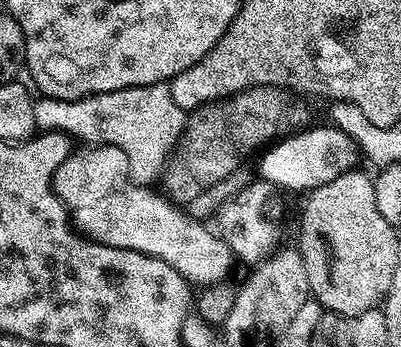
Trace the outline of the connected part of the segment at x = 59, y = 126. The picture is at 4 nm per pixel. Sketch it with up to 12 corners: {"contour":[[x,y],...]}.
{"contour":[[168,82],[42,96],[34,118],[161,181],[186,129]]}

